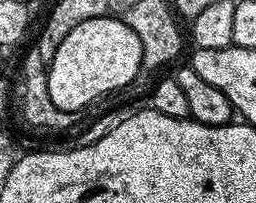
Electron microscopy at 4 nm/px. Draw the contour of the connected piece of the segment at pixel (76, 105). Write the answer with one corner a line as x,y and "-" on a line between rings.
118,18
84,20
64,37
59,50
55,52
54,59
47,65
52,103
63,110
81,112
84,111
84,106
91,105
96,98
101,98
112,90
121,90
124,86
131,85
136,80
137,73
142,73
139,36

